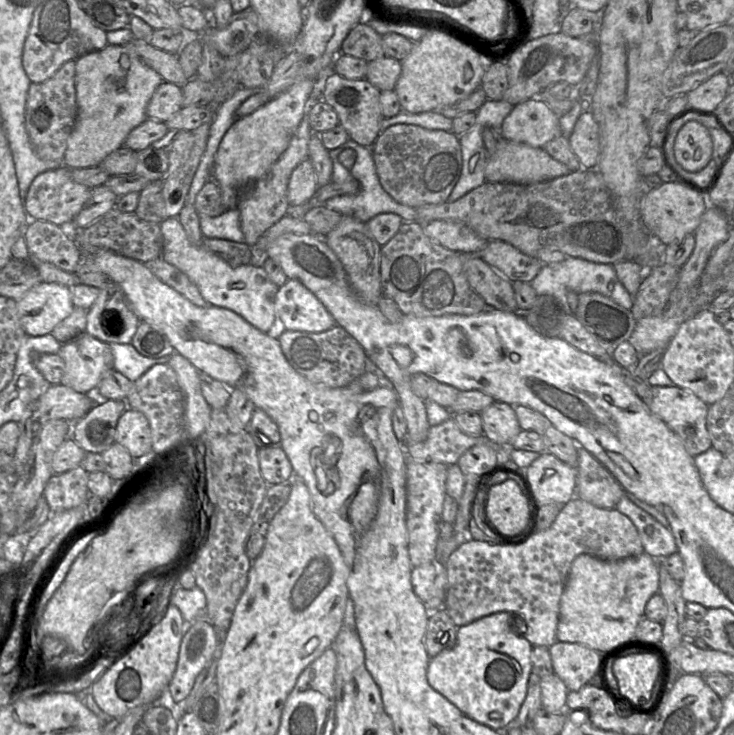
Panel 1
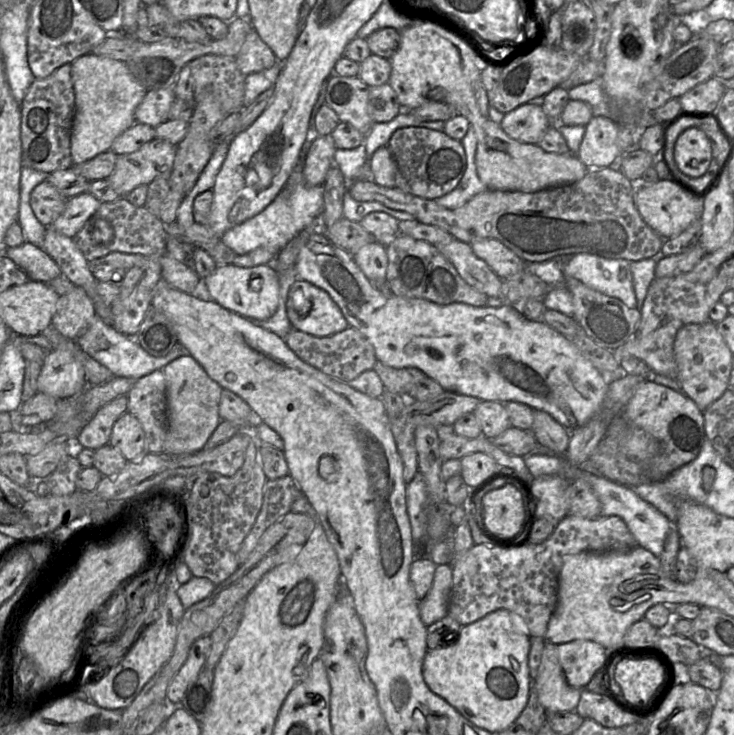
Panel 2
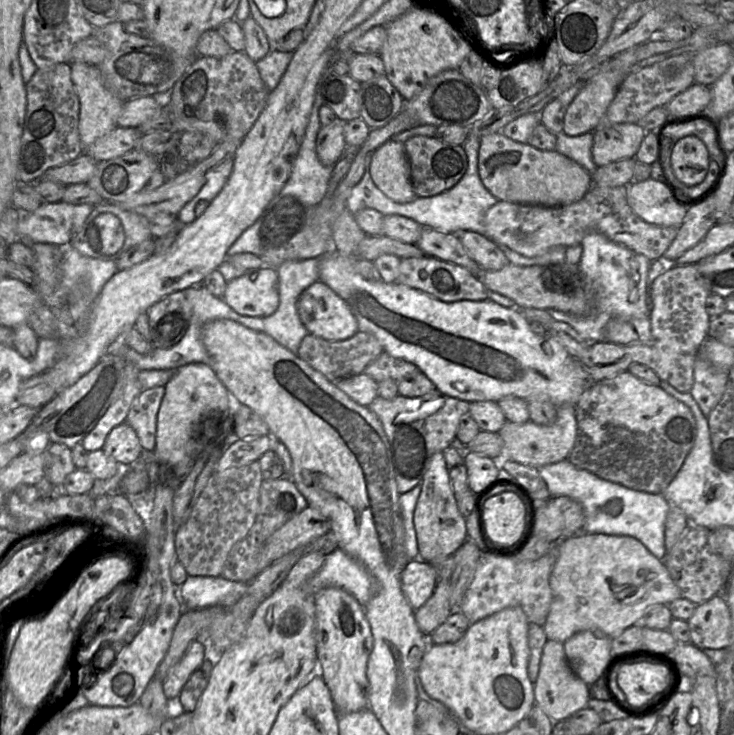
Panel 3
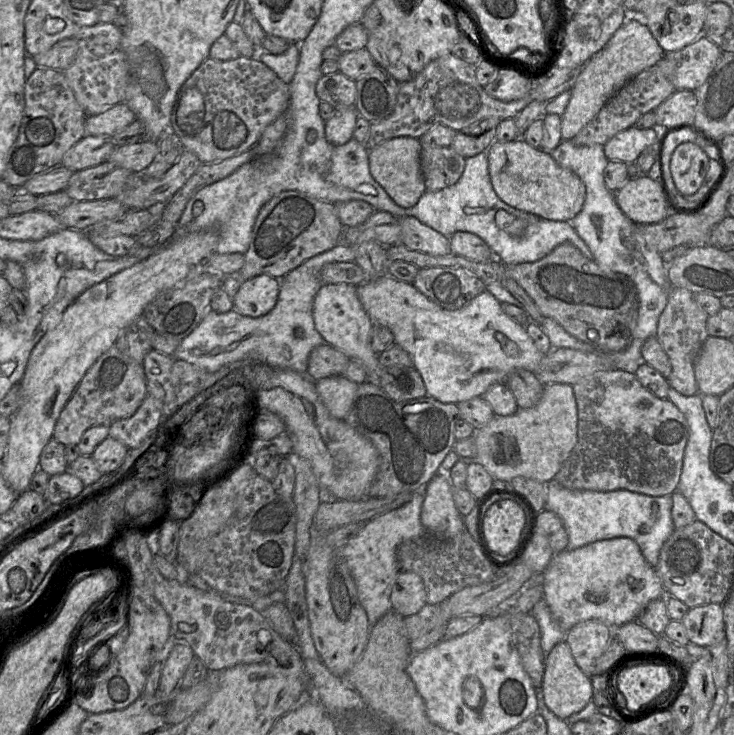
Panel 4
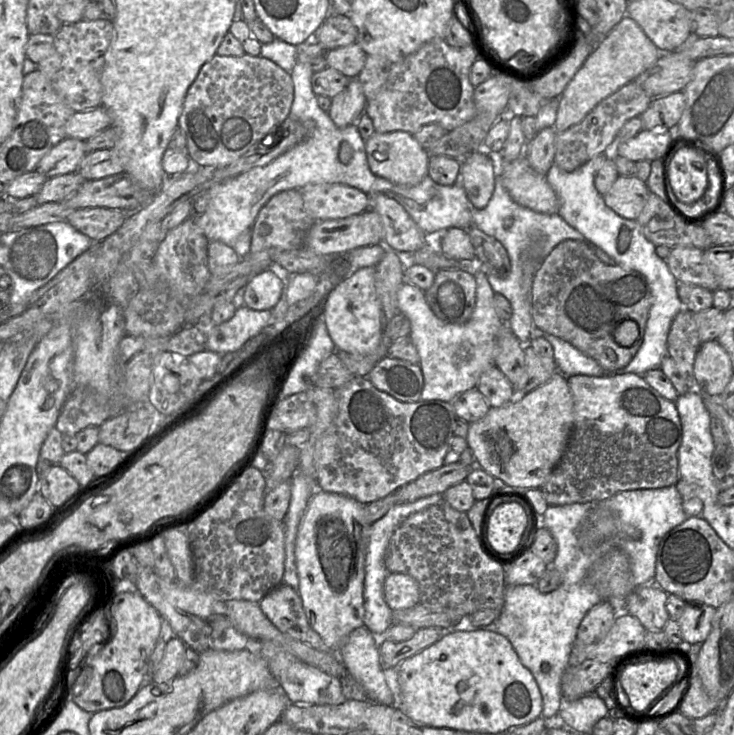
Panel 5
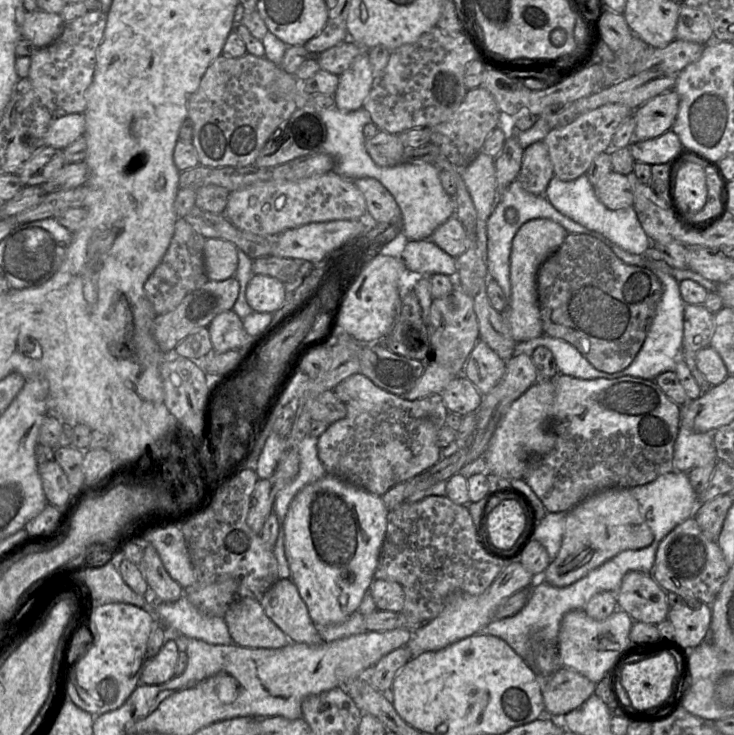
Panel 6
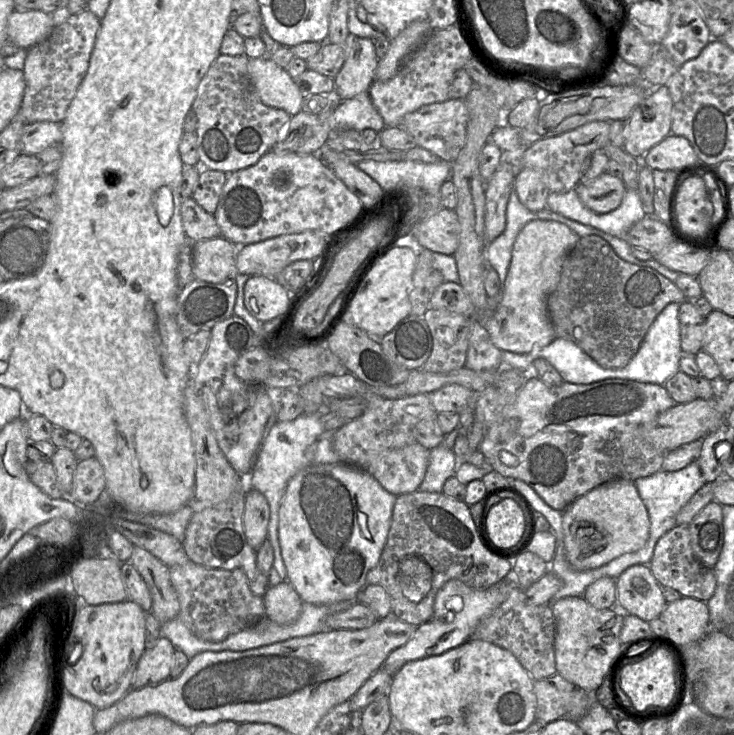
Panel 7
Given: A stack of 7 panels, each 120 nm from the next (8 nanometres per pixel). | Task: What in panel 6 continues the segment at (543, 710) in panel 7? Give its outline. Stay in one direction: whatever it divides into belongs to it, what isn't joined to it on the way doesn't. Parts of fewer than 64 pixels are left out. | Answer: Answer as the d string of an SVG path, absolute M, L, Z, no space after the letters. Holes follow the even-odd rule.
M560 667L542 684L544 710L551 715L565 715L582 705L596 688L596 683L579 672Z

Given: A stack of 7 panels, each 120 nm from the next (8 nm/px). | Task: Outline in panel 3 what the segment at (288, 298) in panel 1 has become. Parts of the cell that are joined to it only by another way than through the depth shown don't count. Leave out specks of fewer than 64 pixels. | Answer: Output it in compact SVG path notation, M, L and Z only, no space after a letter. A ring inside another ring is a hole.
M321 281L302 292L297 312L310 334L328 341L346 340L359 331L348 304Z

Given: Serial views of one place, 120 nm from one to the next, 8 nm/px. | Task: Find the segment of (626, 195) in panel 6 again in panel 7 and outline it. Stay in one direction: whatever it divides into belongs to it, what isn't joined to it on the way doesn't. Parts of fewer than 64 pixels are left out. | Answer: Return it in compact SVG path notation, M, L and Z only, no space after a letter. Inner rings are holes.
M605 172L591 181L579 183L575 190L587 208L604 214L620 206L627 188L622 178Z

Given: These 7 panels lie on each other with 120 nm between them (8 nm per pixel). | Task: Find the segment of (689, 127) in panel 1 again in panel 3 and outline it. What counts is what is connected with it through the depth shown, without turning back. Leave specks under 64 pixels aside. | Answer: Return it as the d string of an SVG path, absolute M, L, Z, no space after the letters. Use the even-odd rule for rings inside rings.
M690 135L679 139L671 153L671 167L668 159L664 159L667 179L685 199L687 189L700 184L709 171L710 155L707 146L697 136Z

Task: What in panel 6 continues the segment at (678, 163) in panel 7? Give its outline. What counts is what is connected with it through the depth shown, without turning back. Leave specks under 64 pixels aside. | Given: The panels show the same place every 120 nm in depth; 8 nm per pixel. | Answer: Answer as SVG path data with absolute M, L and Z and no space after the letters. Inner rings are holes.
M672 130L645 141L632 142L628 148L635 162L643 162L649 165L669 163L681 159L690 152L689 147L683 146L679 137Z

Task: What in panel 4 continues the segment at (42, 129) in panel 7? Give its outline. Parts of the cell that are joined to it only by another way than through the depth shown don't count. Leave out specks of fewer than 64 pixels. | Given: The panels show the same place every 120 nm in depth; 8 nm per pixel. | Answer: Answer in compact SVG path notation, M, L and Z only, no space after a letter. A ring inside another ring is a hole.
M124 102L118 103L100 114L86 116L85 135L111 136L135 120L136 115L129 106Z

